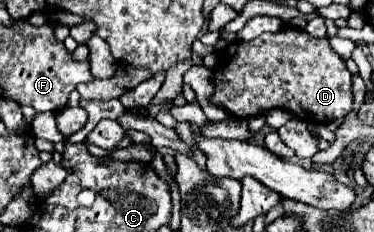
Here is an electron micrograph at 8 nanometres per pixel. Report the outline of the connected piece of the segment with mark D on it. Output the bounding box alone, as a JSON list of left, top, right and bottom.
[210,26,352,124]

